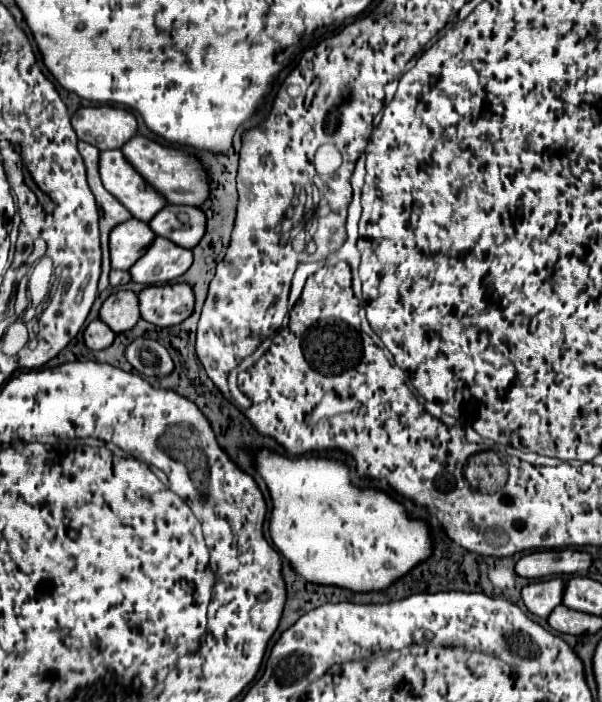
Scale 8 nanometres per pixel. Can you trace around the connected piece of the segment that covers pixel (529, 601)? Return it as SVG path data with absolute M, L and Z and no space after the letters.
M562 578L532 582L532 584L522 588L522 602L526 604L526 608L532 614L546 618L560 604L562 592L564 592L564 580Z

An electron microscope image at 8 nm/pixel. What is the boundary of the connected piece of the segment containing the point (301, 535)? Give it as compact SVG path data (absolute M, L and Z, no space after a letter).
M258 450L256 468L268 484L274 512L270 516L270 536L278 552L308 582L334 584L354 592L384 590L416 564L432 554L430 530L424 522L408 520L402 504L378 490L362 490L350 482L344 462L328 458L290 458L268 450Z

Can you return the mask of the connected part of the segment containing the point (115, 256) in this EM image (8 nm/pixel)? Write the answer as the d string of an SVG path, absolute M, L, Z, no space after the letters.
M130 218L110 232L110 262L116 270L128 270L156 236L142 220Z

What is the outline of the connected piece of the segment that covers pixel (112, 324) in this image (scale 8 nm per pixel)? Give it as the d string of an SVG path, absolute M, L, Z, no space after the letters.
M128 290L110 294L100 308L100 320L106 322L108 328L112 328L116 334L134 328L138 318L140 318L138 298L134 292Z

